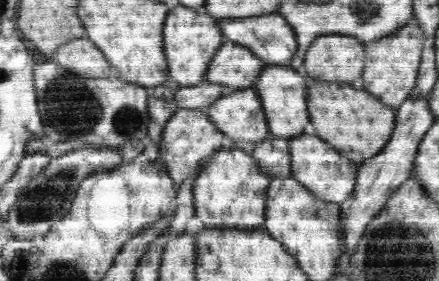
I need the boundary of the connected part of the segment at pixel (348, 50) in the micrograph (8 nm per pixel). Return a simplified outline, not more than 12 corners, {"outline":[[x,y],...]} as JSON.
{"outline":[[339,33],[306,48],[302,72],[317,81],[355,82],[364,45]]}

